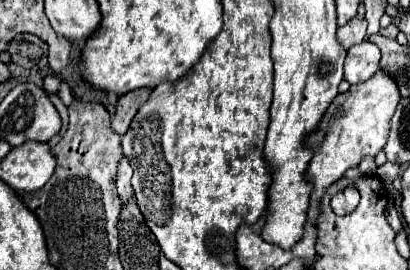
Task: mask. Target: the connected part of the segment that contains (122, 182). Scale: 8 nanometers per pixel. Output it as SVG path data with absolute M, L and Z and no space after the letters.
M126 158L120 160L120 168L118 168L118 176L116 176L116 190L118 196L122 200L122 204L128 204L128 200L132 198L132 186L130 186L130 178L132 178L132 168L128 164Z

